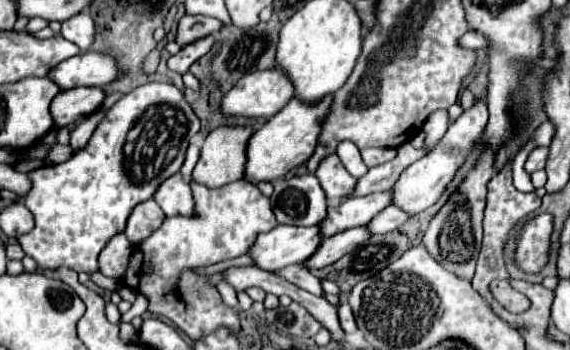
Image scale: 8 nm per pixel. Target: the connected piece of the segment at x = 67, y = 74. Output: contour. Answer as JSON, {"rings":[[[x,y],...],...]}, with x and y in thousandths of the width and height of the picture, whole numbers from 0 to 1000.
{"rings":[[[149,149],[89,194],[82,223],[93,229],[107,257],[121,257],[135,246],[184,246],[202,229],[205,211],[209,200],[198,166],[170,149]]]}

